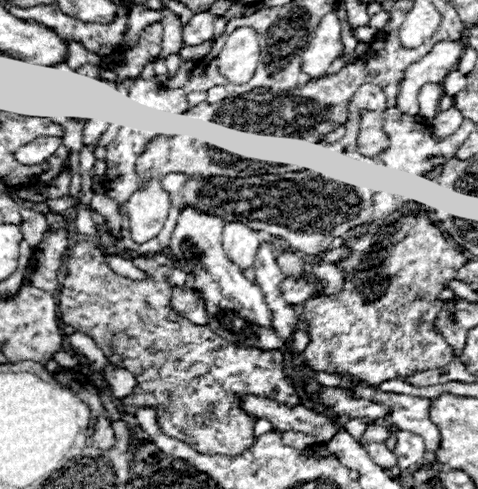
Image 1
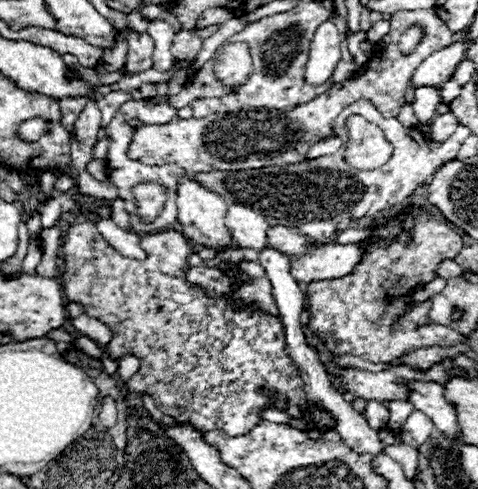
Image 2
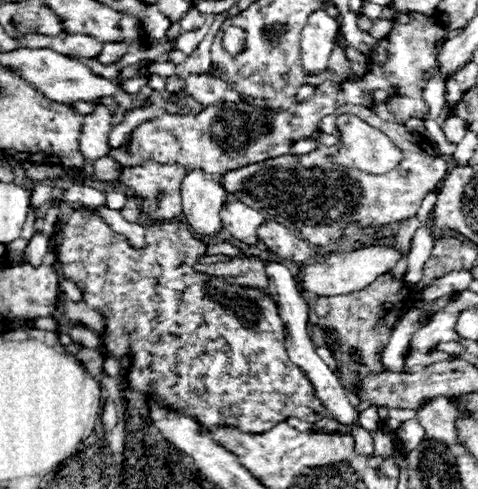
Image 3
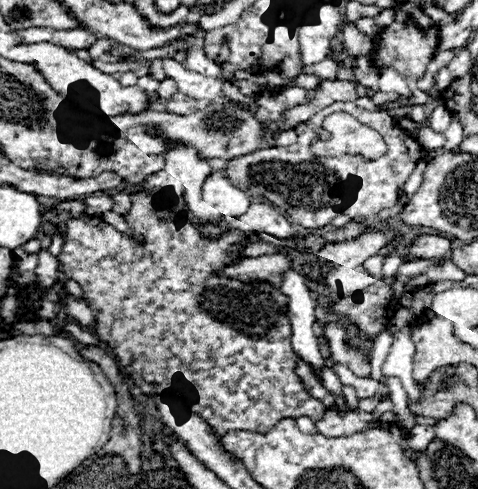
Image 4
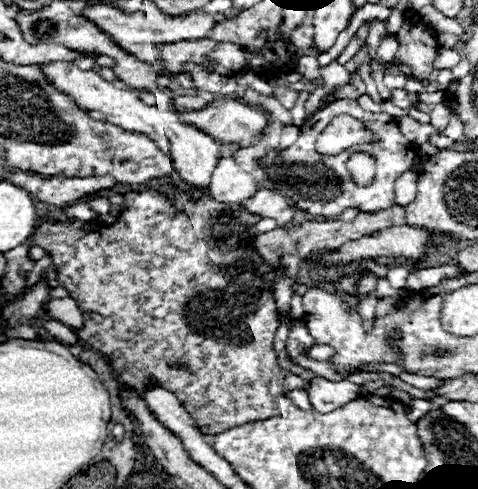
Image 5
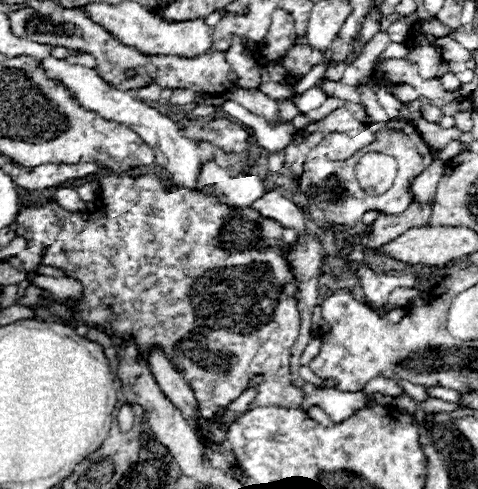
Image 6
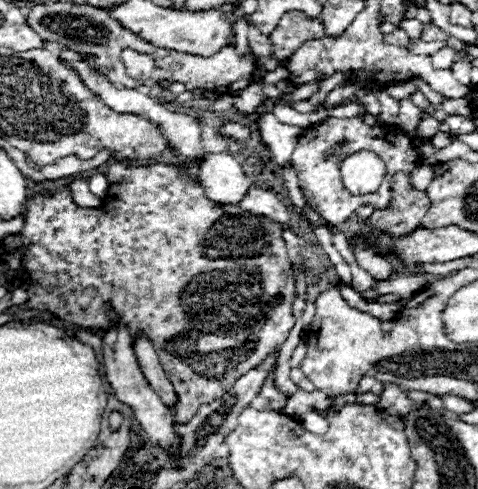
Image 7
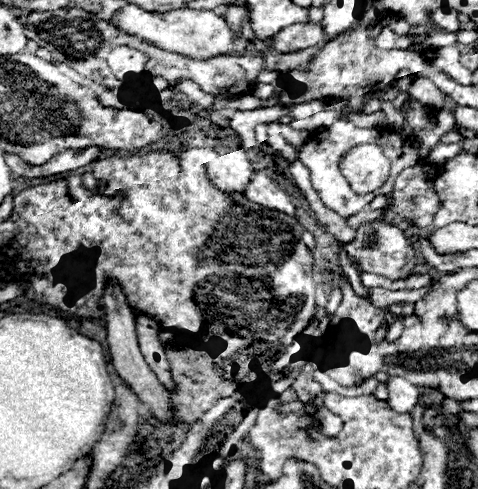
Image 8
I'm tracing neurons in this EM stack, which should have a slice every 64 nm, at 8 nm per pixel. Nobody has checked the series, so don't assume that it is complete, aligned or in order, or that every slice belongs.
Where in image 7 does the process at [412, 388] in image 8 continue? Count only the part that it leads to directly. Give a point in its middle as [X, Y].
[393, 401]

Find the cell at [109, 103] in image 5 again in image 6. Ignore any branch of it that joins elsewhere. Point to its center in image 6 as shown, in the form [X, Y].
[179, 156]

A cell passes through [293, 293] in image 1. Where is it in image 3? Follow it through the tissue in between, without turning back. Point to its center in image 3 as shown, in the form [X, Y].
[343, 274]

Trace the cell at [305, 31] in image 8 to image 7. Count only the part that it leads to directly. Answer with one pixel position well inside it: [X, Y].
[296, 28]

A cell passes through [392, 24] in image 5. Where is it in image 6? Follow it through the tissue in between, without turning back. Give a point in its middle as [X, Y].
[400, 32]

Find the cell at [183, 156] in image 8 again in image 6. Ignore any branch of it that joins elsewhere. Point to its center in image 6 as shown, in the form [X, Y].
[236, 187]

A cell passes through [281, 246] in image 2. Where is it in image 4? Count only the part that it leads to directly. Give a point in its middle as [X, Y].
[261, 216]

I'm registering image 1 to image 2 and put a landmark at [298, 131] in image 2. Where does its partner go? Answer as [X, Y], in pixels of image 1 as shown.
[301, 114]

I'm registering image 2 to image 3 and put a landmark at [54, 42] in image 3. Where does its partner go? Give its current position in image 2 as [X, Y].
[56, 39]

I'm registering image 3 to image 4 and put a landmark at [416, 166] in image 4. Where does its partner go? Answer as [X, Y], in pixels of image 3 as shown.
[435, 174]

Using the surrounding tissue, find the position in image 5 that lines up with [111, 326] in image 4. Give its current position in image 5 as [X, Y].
[103, 335]

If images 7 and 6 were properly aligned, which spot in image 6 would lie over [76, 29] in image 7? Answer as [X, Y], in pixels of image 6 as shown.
[66, 32]

